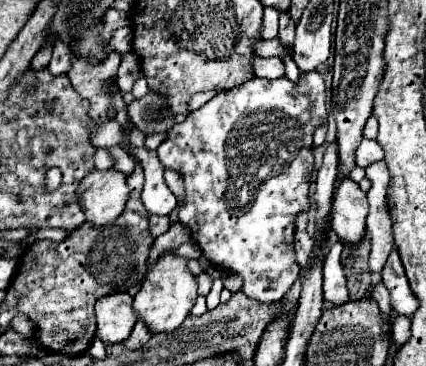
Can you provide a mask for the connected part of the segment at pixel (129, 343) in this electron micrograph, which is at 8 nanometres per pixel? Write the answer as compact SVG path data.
M138 321L130 333L130 337L126 341L122 341L122 345L126 349L140 349L146 341L150 339L150 333L146 333L146 325L142 325L142 321Z

